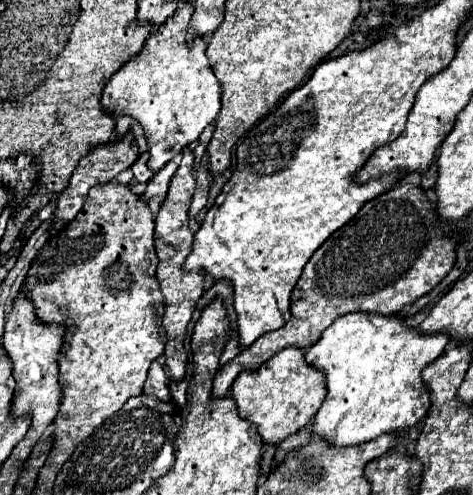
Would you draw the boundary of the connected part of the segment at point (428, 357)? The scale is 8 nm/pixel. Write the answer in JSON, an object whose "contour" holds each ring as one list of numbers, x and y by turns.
{"contour":[[349,313,335,319,305,355,305,359,317,369,323,369,327,377,327,397,317,411,313,435,327,437,335,447,351,447,371,441,383,433,403,433,403,429,417,425,417,421,421,421,429,411,431,403,421,371,445,351,449,339,451,337,447,333,421,333,417,327,405,325,405,317,399,315]]}

